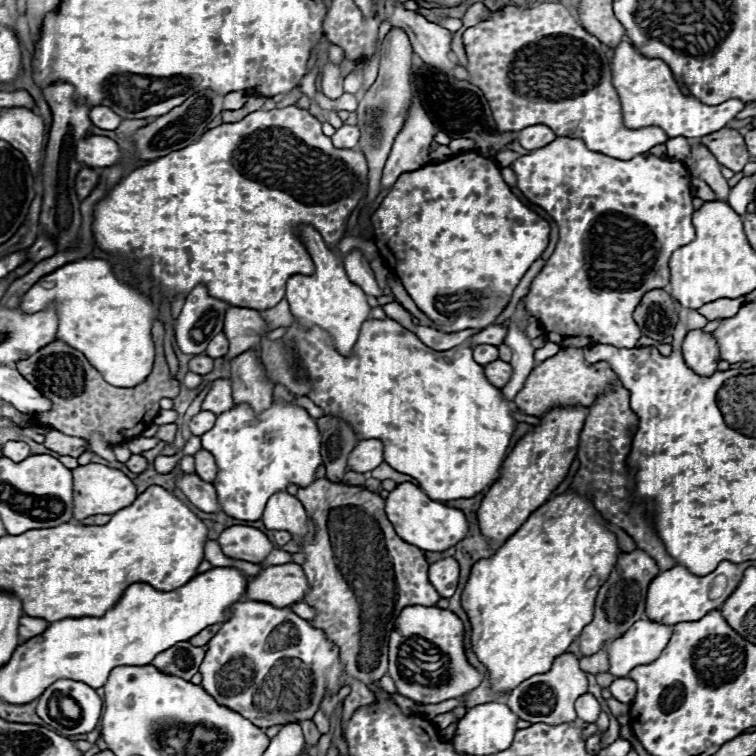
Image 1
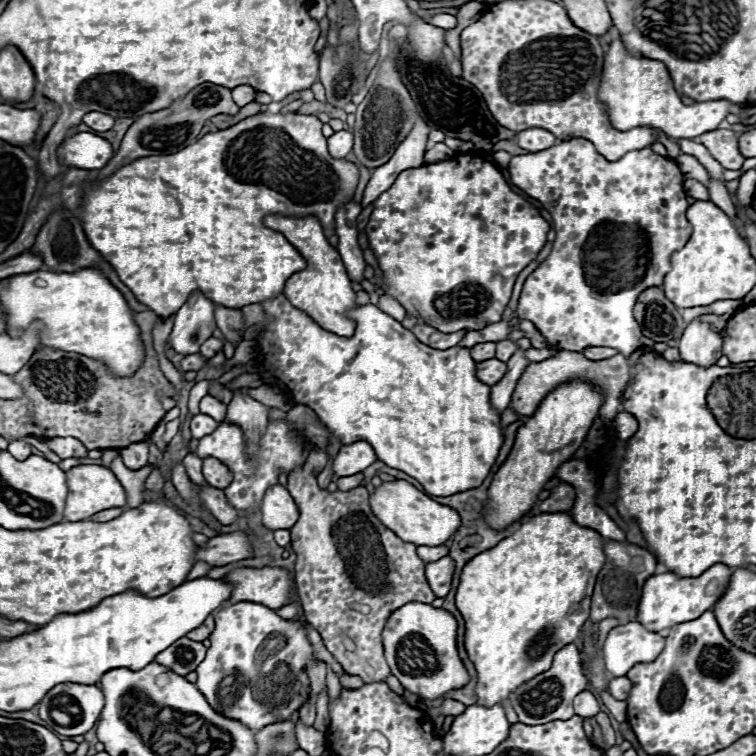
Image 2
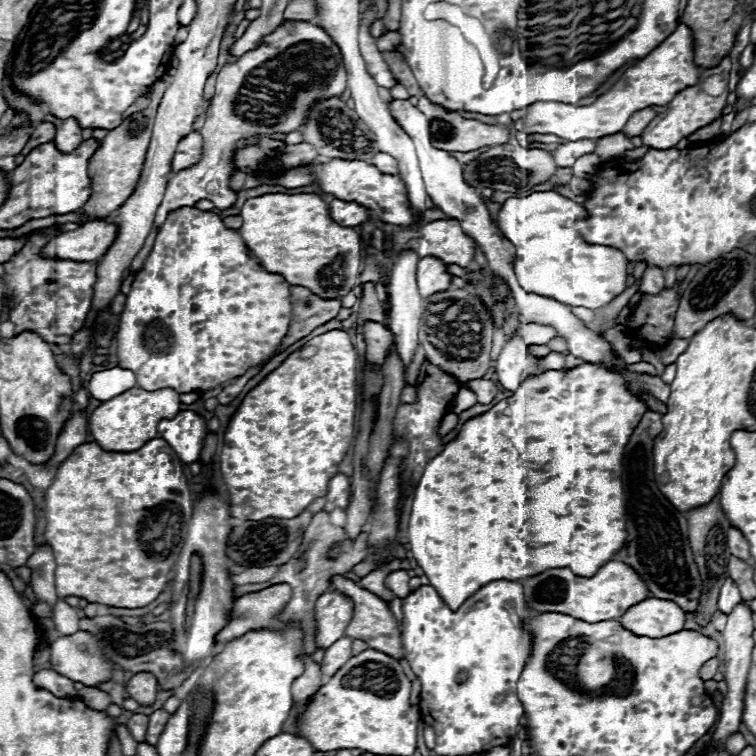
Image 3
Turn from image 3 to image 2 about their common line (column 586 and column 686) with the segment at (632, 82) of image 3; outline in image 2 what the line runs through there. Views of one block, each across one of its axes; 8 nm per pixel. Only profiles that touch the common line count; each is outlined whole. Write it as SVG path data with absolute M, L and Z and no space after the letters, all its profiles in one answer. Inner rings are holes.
M614 40L608 46L598 96L600 96L600 100L604 100L608 104L610 120L618 130L630 130L636 126L660 128L672 140L682 140L682 138L692 140L706 132L718 130L720 122L726 120L726 116L730 114L730 108L734 106L728 100L694 102L692 106L682 104L678 92L674 90L674 84L672 84L672 78L670 78L666 66L658 60L636 58L630 54L626 54L626 58L624 58L621 40Z

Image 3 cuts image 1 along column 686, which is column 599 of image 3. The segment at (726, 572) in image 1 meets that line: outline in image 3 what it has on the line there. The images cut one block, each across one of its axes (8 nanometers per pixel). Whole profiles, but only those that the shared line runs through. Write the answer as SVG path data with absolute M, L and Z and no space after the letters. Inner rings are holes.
M610 560L604 564L592 578L574 576L568 568L552 568L538 576L530 576L522 580L524 586L524 600L530 604L532 610L538 612L560 612L584 622L602 622L602 620L616 620L628 612L628 608L636 606L638 602L646 600L650 590L640 574L624 562Z

